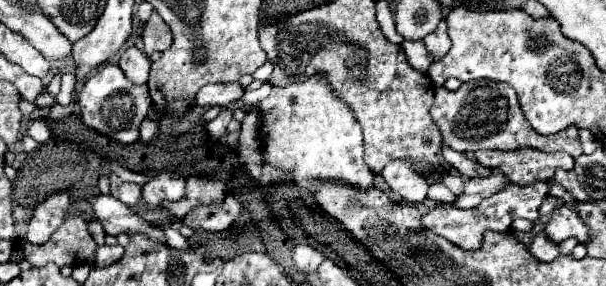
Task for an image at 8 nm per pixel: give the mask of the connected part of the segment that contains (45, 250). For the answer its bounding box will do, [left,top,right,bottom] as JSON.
[25,217,95,267]

